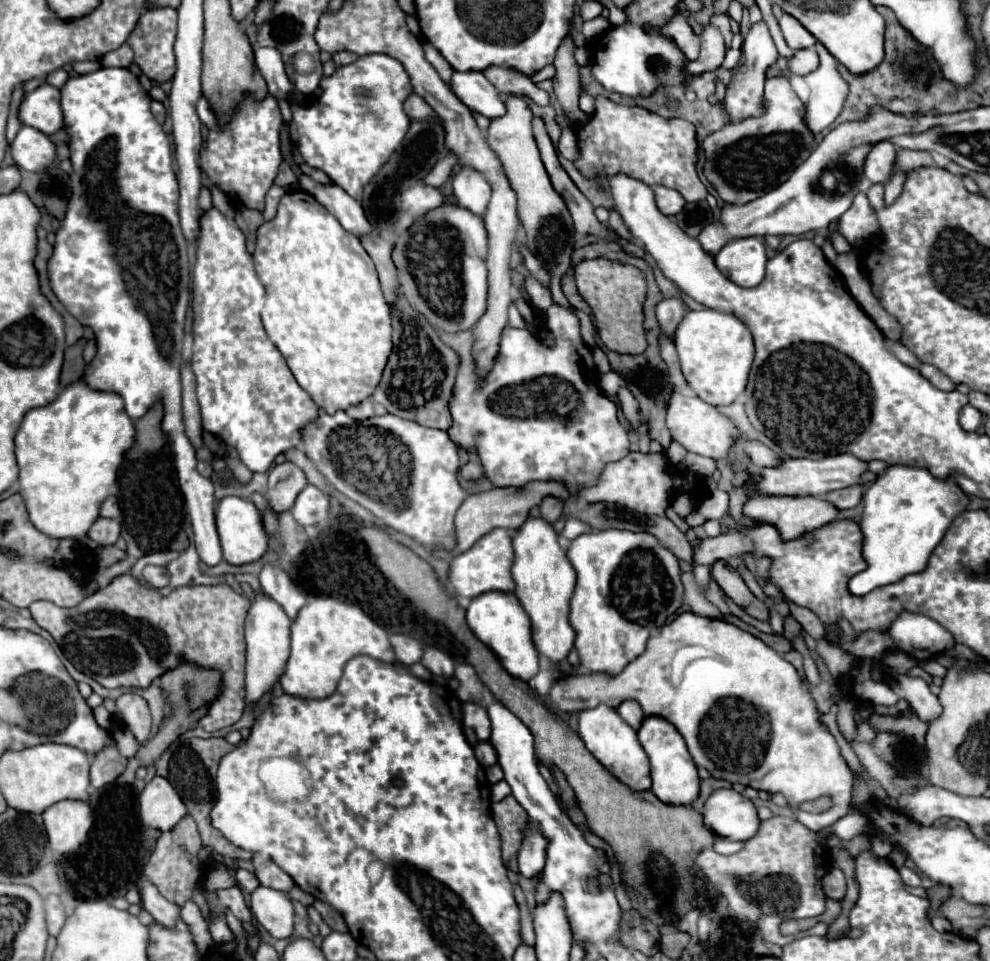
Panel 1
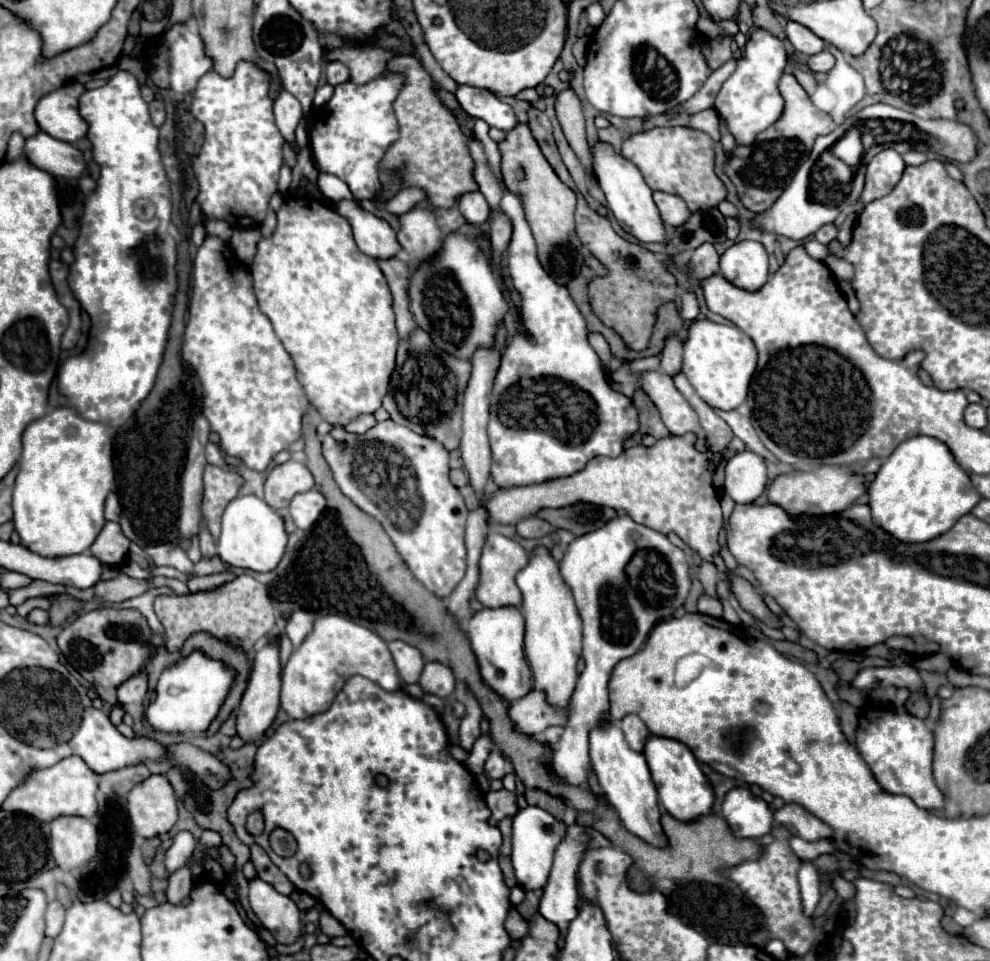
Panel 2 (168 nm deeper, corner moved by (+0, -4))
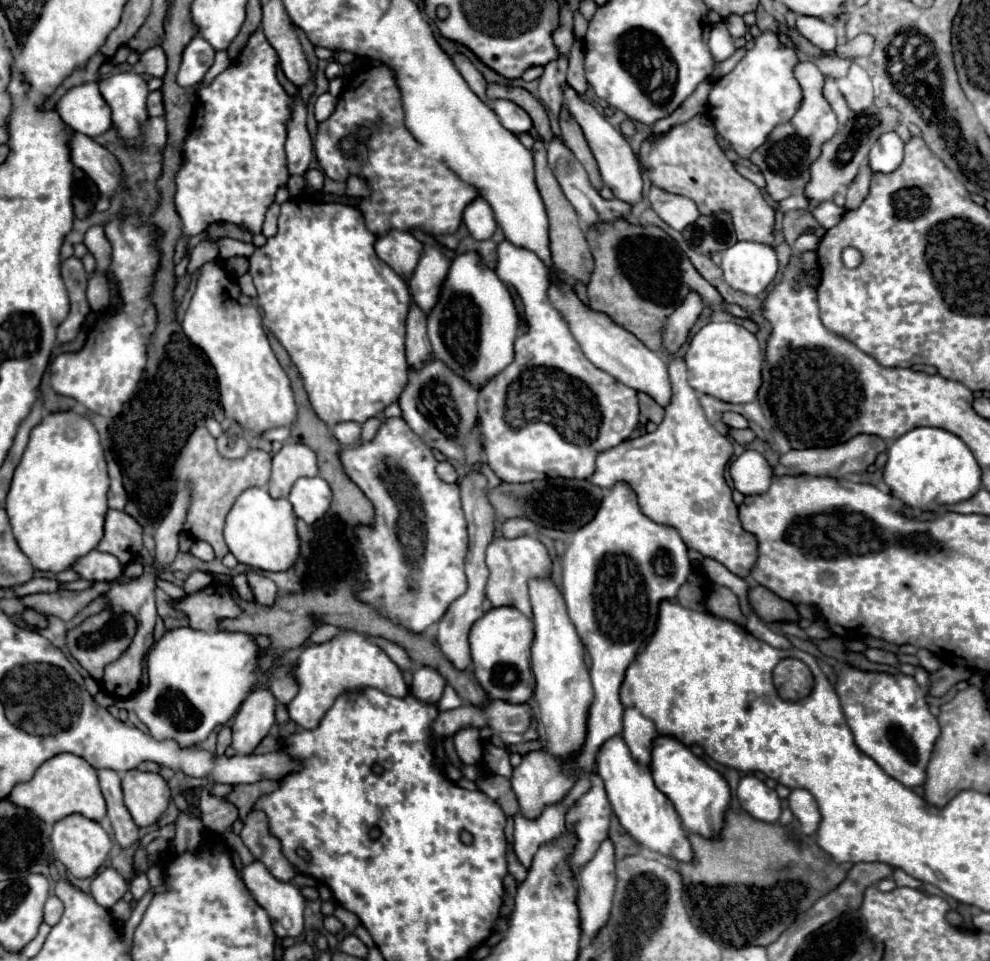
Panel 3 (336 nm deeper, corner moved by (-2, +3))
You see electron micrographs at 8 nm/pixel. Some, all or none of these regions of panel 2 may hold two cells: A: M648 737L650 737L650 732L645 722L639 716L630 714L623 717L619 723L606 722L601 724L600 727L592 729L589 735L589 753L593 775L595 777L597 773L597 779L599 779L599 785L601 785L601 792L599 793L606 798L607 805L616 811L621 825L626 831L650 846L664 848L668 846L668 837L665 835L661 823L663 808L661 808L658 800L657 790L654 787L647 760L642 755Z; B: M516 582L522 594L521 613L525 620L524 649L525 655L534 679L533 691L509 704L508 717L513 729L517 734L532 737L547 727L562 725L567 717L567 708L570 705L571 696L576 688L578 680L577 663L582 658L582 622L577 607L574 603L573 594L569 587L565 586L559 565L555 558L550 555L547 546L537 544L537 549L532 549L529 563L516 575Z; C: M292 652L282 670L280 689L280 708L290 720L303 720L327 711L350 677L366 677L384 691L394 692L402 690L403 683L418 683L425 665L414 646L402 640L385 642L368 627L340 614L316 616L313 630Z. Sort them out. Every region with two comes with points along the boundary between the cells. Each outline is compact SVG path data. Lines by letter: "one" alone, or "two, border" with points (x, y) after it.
A: two, border (619, 723), (618, 725), (623, 733), (624, 740), (634, 750), (641, 753)
B: two, border (535, 687), (544, 694), (544, 698), (552, 706), (566, 709)
C: two, border (387, 642), (386, 647), (392, 657), (398, 677), (403, 682)

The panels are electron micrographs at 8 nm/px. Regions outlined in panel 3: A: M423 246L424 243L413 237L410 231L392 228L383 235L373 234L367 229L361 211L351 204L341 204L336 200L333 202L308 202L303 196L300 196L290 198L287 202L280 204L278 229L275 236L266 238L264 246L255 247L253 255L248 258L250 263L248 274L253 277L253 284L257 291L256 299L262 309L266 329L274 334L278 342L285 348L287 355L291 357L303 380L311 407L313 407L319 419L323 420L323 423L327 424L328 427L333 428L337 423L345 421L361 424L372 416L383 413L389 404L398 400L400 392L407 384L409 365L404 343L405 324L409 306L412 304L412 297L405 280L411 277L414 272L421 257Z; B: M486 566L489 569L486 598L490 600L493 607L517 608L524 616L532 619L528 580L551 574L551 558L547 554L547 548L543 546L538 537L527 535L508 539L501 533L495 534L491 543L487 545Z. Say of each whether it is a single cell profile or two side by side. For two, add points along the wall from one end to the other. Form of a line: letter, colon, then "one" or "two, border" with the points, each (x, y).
A: two, border (376, 235), (373, 244), (374, 251), (396, 273), (405, 279)
B: one

